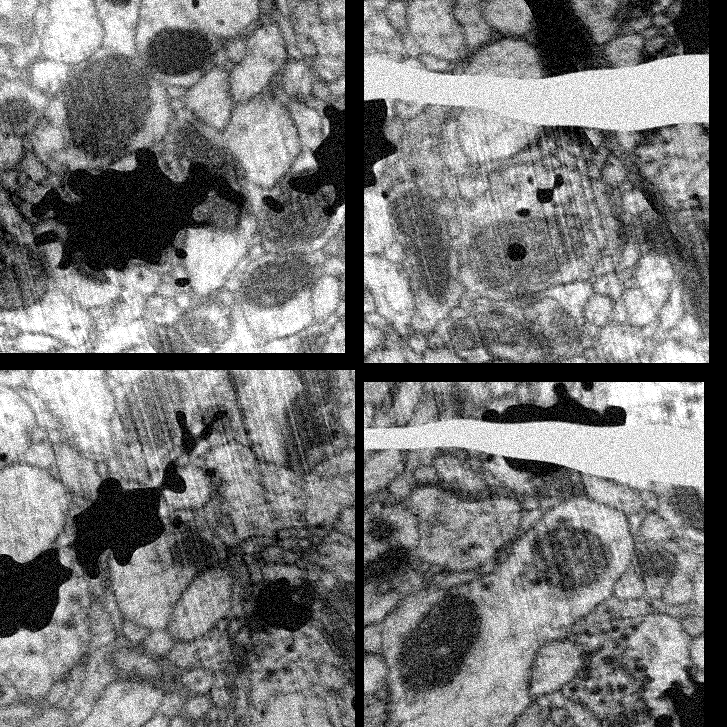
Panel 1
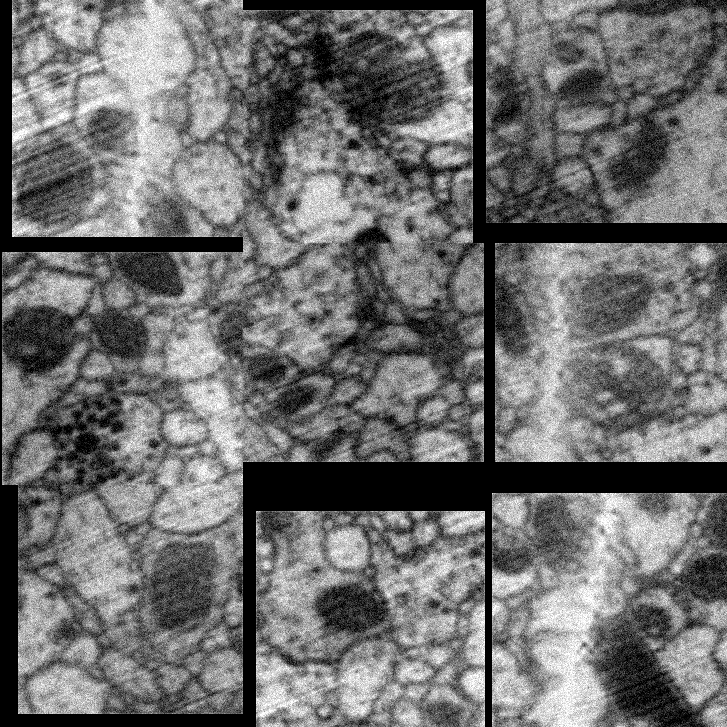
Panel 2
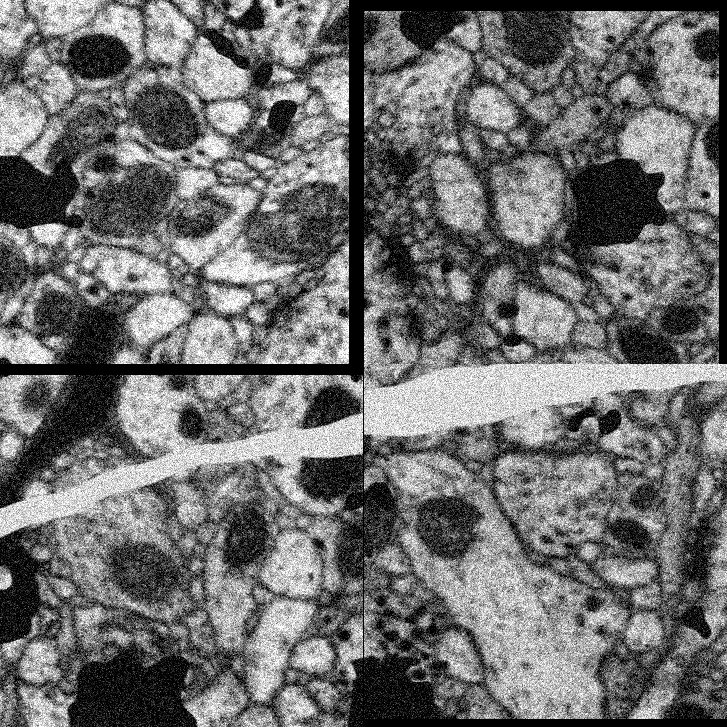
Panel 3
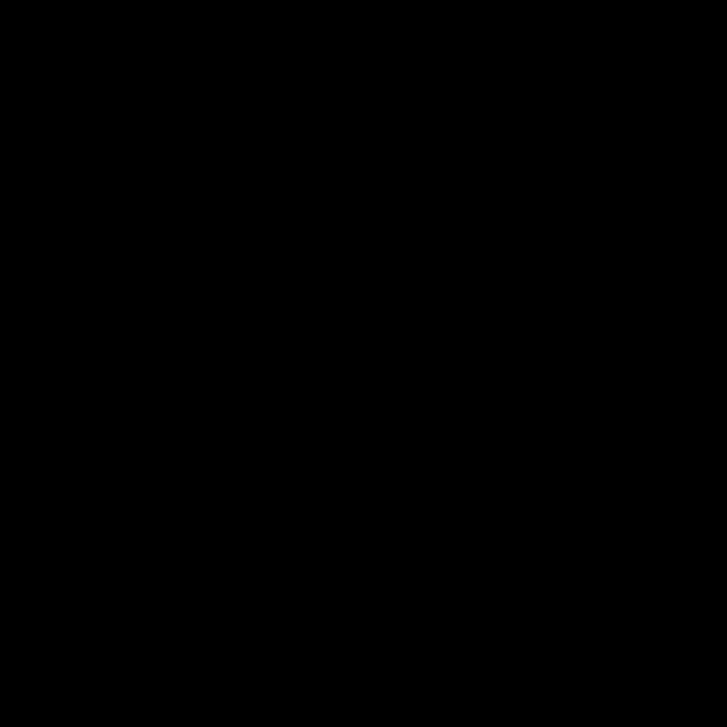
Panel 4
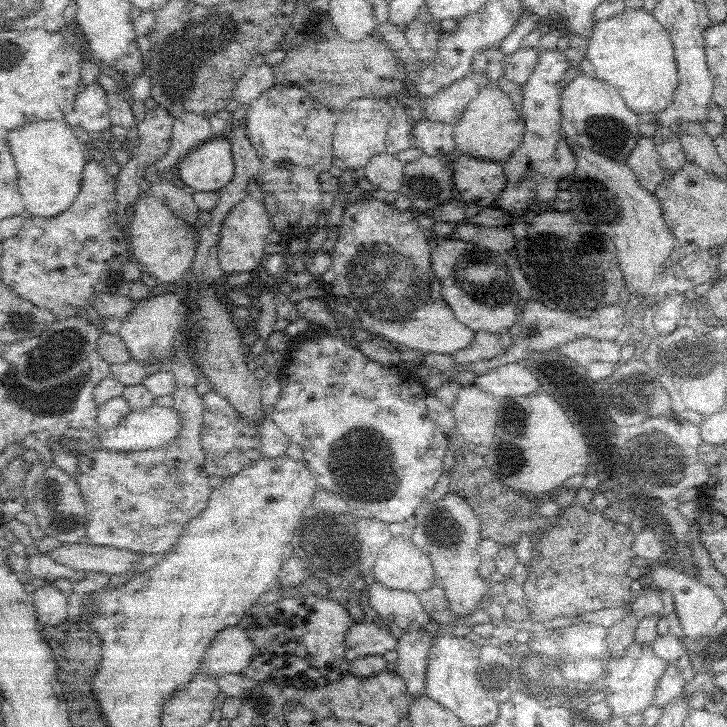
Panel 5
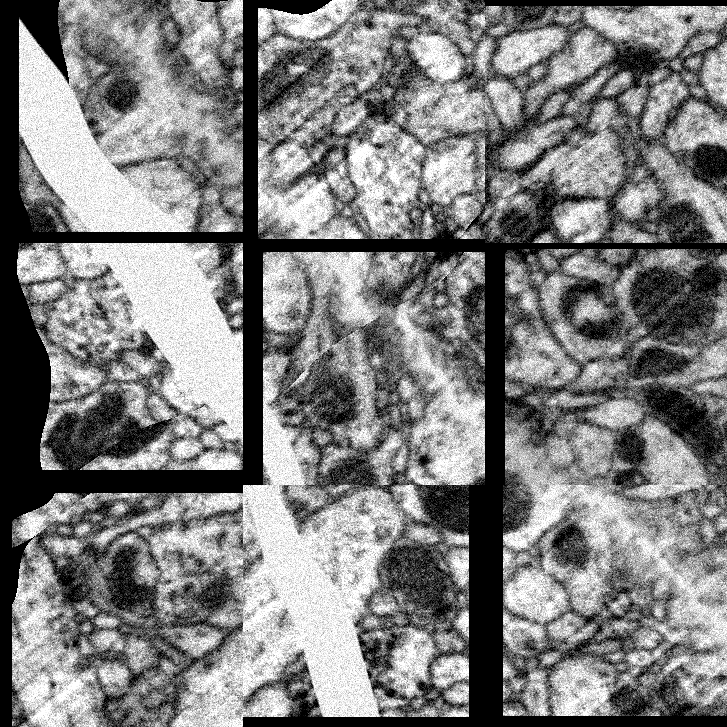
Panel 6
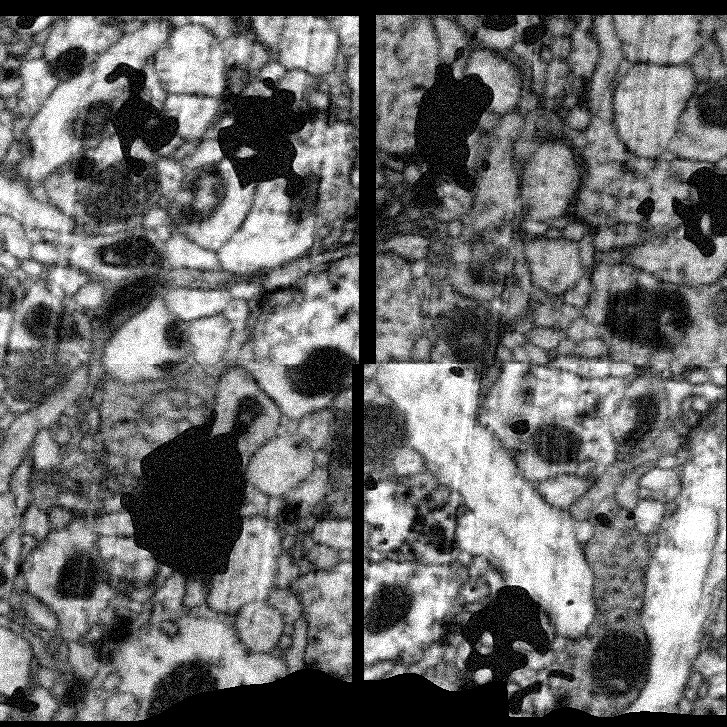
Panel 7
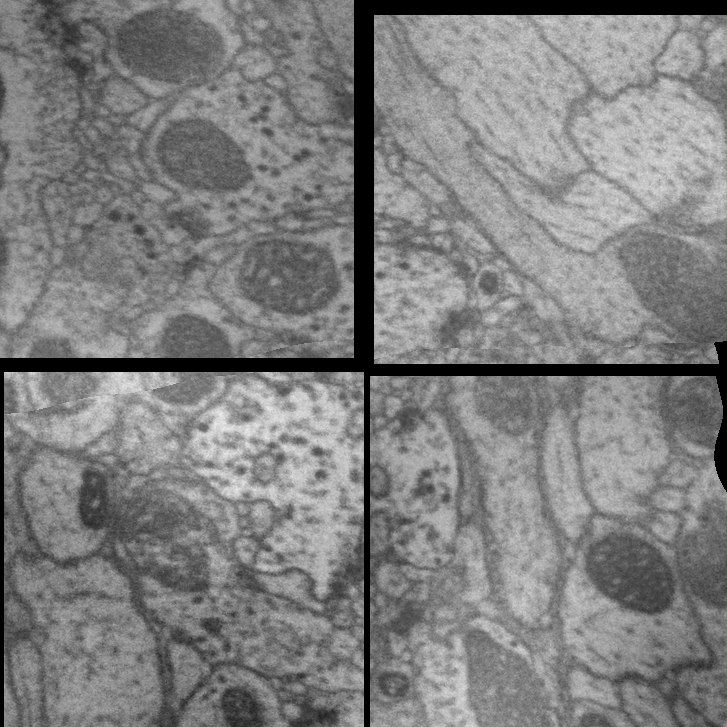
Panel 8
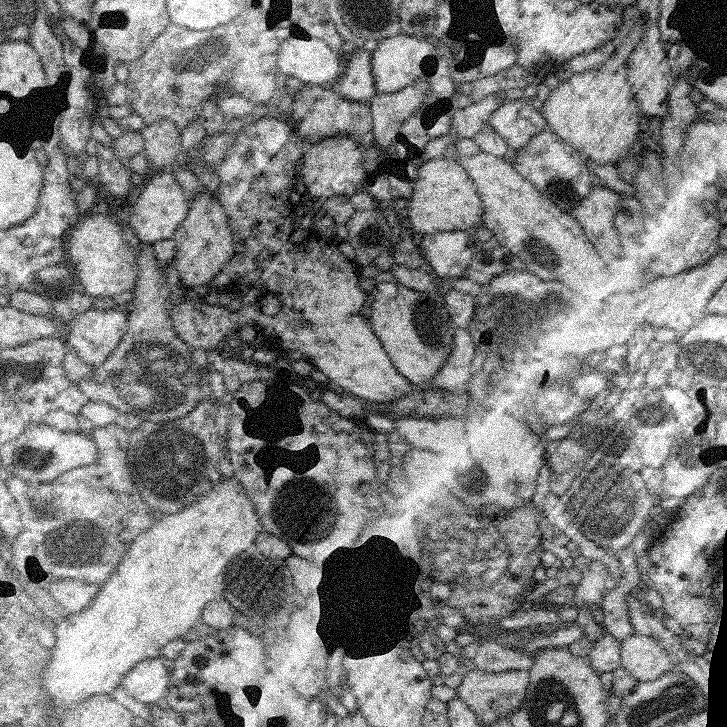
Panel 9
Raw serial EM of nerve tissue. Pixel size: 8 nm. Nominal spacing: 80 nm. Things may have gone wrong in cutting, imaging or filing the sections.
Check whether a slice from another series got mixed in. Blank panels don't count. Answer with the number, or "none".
8

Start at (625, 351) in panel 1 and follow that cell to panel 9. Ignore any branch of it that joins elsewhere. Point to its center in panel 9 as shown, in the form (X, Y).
(565, 708)

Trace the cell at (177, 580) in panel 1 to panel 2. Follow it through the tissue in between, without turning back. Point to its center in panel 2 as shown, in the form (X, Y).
(417, 257)

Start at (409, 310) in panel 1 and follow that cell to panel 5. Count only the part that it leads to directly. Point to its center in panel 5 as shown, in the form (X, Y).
(404, 609)

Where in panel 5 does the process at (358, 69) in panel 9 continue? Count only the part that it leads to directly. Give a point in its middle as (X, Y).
(408, 0)

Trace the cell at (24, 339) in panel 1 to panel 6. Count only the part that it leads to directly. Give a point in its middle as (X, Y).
(607, 374)

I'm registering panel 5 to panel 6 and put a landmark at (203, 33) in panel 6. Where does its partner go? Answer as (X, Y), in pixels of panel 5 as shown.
(107, 4)

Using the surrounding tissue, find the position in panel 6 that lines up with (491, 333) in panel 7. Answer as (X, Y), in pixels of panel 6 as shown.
(337, 478)

